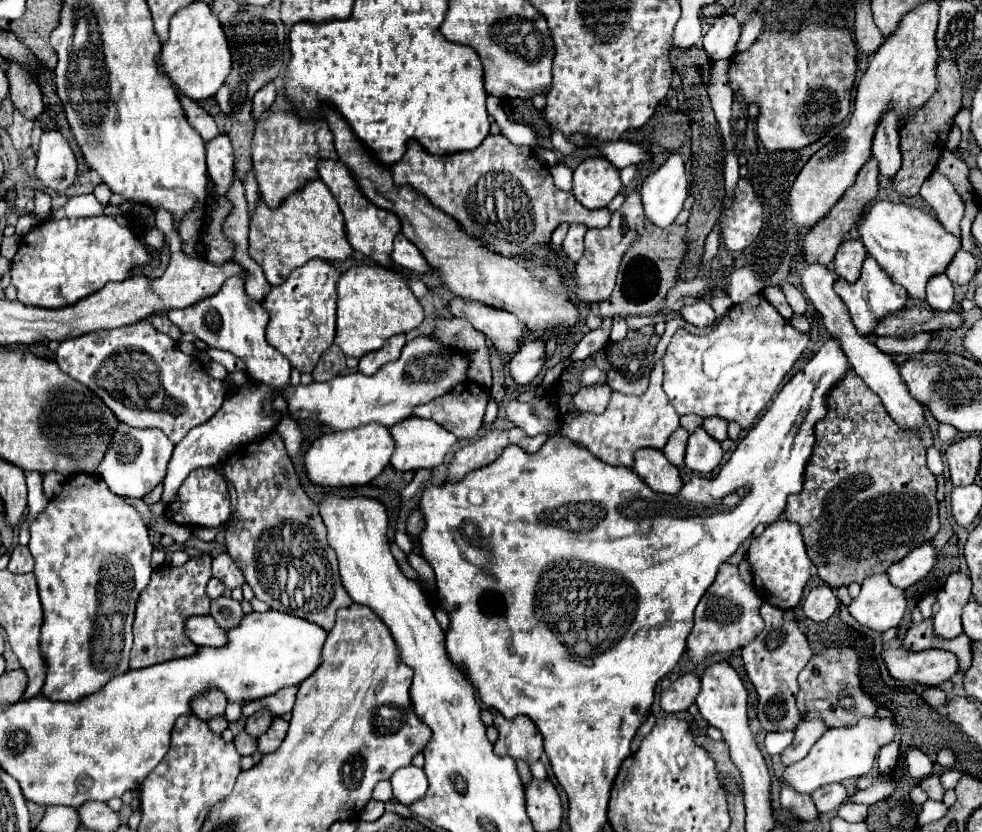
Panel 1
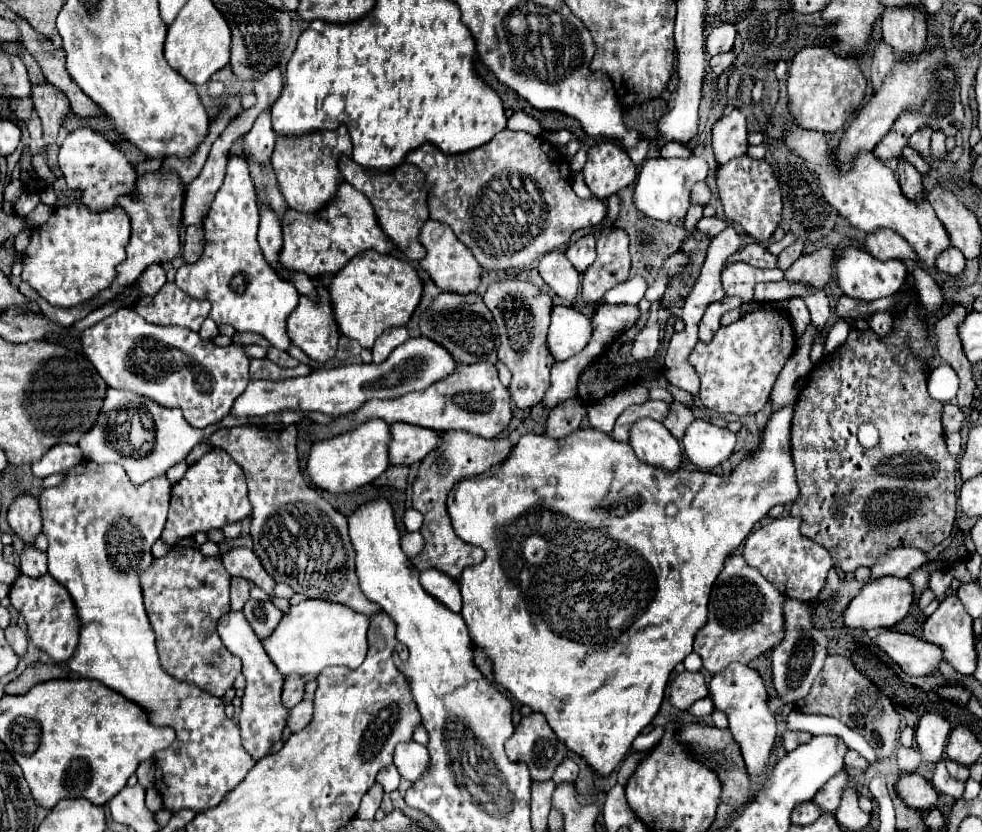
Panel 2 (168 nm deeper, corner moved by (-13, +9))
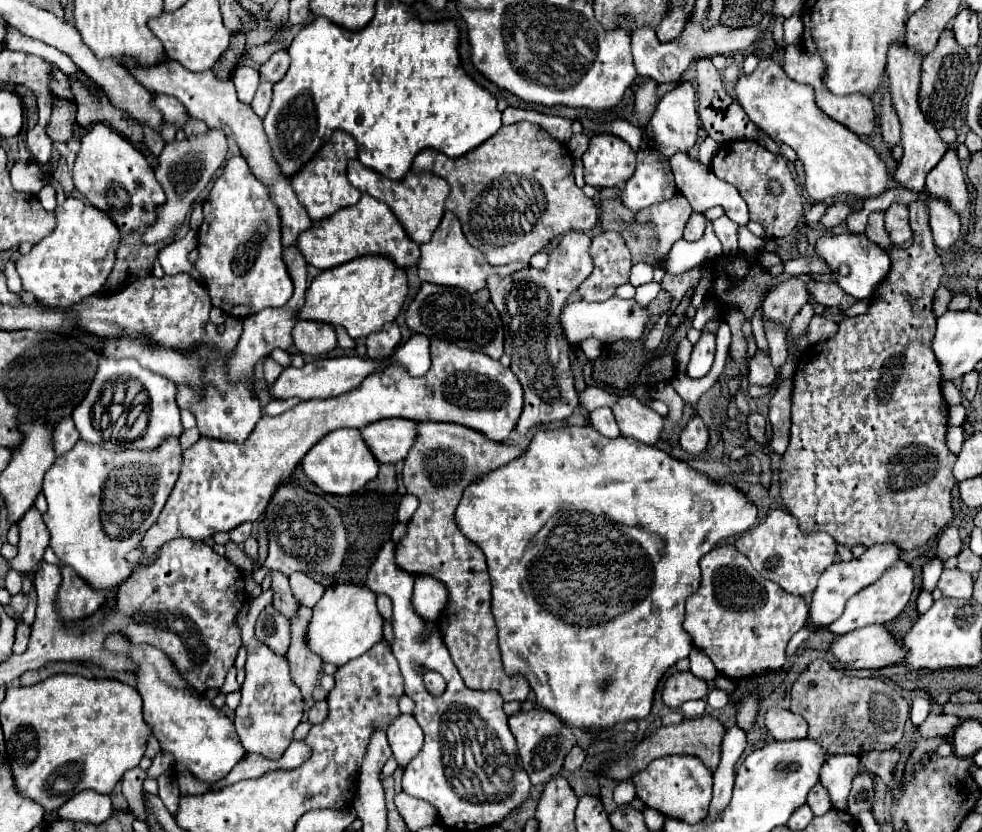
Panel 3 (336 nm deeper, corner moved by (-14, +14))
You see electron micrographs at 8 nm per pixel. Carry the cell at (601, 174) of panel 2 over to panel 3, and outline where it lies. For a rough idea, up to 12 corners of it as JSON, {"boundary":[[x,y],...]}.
{"boundary":[[596,134],[582,156],[594,188],[622,186],[636,152],[614,134]]}

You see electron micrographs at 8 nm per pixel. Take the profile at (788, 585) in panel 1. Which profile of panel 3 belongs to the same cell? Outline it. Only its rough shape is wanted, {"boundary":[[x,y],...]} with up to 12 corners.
{"boundary":[[772,510],[734,542],[754,570],[812,594],[836,542]]}

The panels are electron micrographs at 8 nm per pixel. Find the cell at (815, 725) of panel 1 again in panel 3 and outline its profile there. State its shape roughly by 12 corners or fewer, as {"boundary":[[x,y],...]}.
{"boundary":[[782,706],[764,720],[774,740],[804,738],[808,724]]}

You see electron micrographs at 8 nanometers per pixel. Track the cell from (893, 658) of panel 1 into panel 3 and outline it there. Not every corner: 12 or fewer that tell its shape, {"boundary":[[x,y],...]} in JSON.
{"boundary":[[884,626],[852,630],[830,644],[848,670],[902,662],[902,642]]}

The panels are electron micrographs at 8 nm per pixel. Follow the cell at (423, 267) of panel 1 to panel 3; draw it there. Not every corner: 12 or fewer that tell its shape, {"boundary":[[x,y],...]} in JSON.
{"boundary":[[446,212],[420,246],[420,280],[476,292],[492,274],[526,264],[488,266]]}

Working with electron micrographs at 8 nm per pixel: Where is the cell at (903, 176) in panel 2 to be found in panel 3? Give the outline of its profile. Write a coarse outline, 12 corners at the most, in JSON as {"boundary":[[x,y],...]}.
{"boundary":[[924,202],[864,314],[800,356],[800,530],[914,550],[952,522]]}

